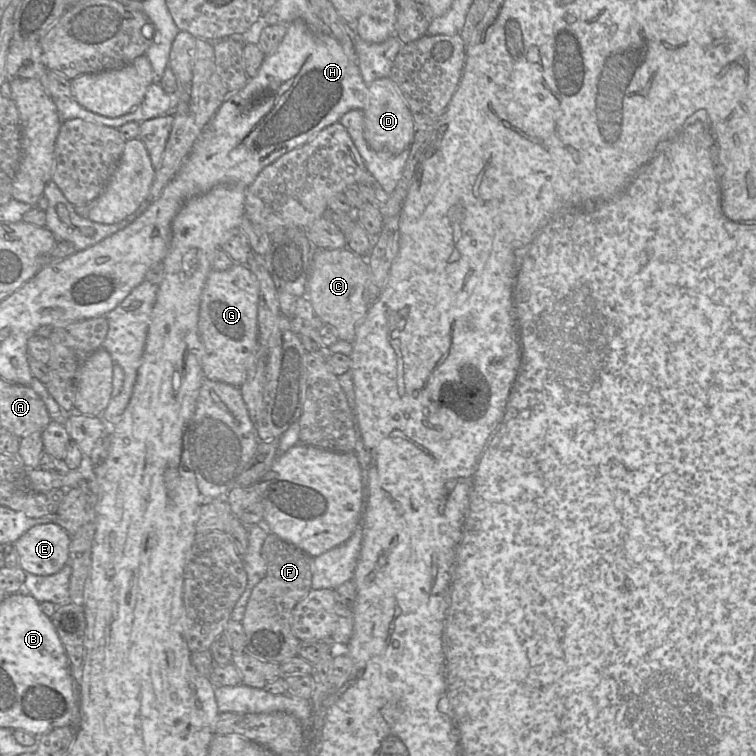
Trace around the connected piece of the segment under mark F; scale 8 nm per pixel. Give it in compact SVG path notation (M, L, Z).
M271 533L267 535L262 545L261 555L266 562L267 573L253 588L242 620L246 634L246 651L260 660L282 664L299 654L301 640L292 632L292 613L295 606L303 600L312 589L313 557Z

